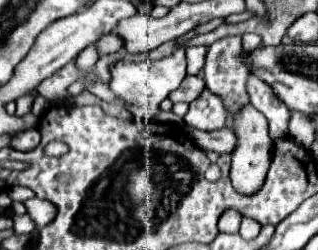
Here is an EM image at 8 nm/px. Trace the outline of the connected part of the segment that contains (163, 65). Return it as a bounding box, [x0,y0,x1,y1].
[111,49,185,127]

